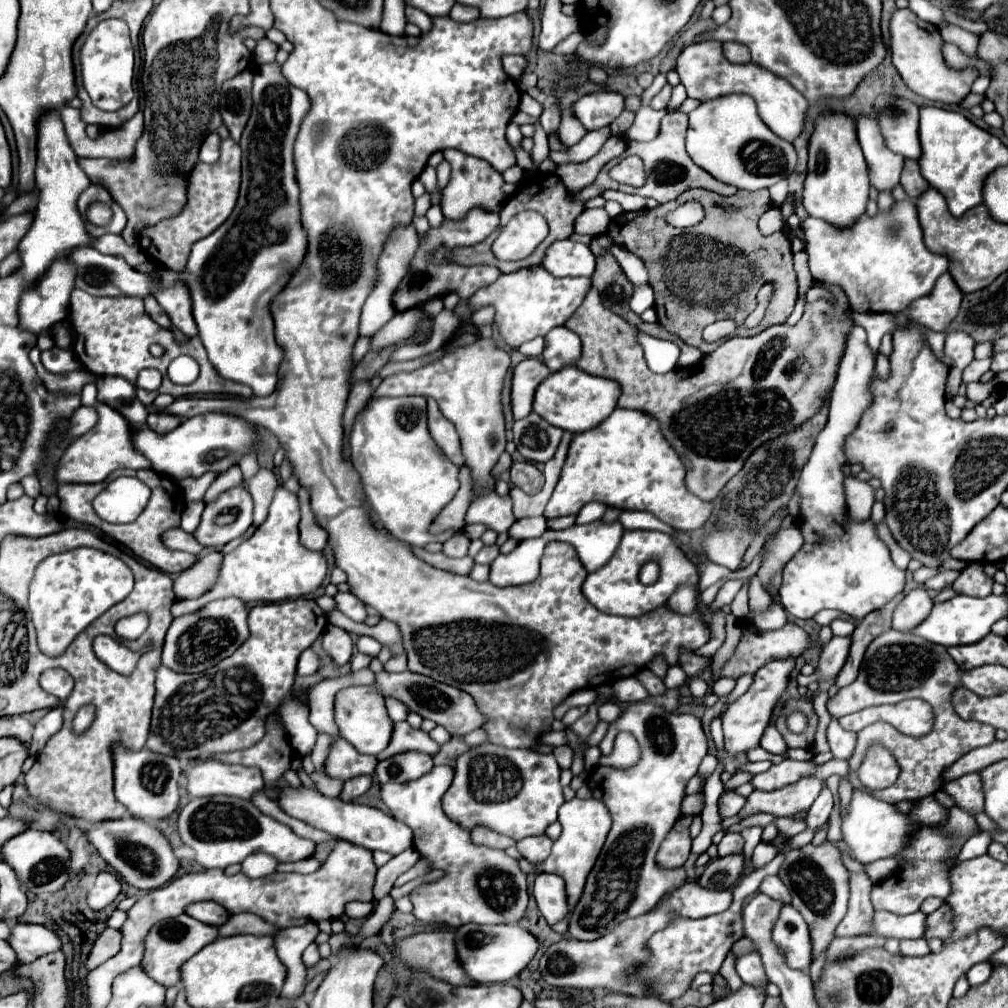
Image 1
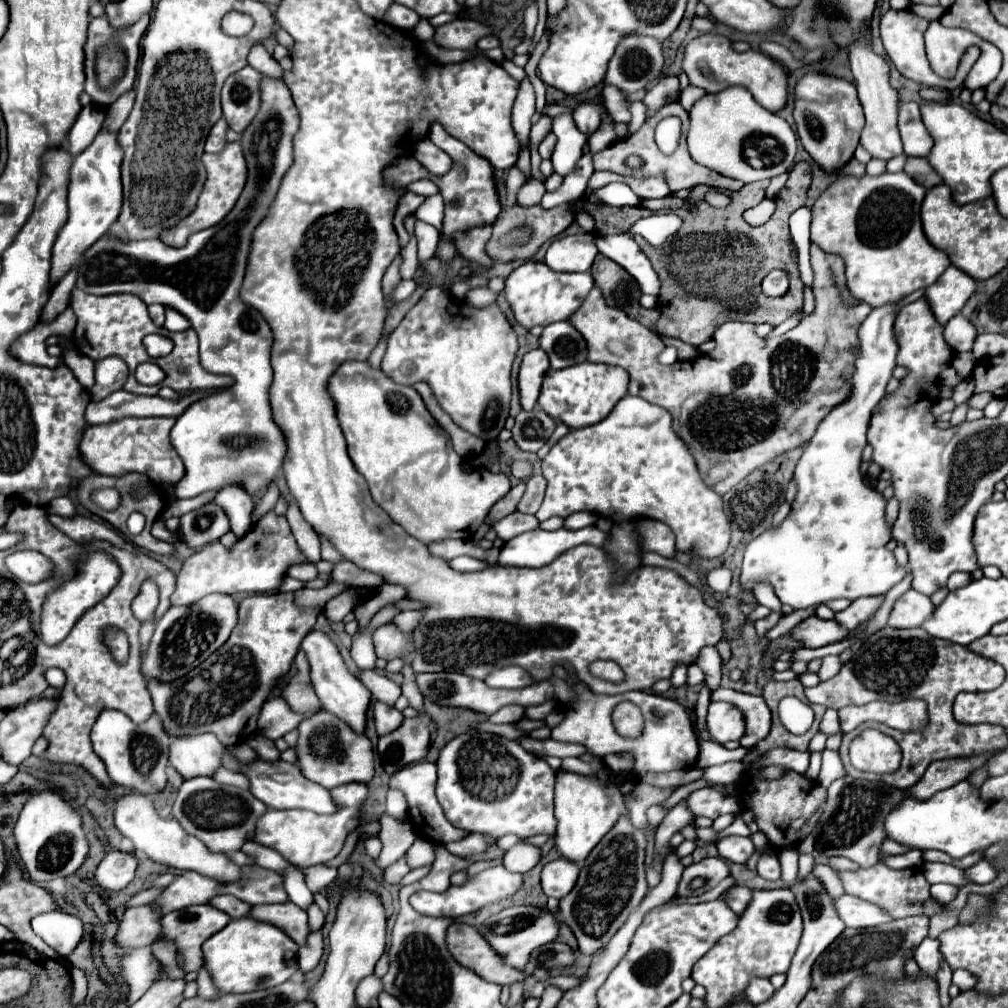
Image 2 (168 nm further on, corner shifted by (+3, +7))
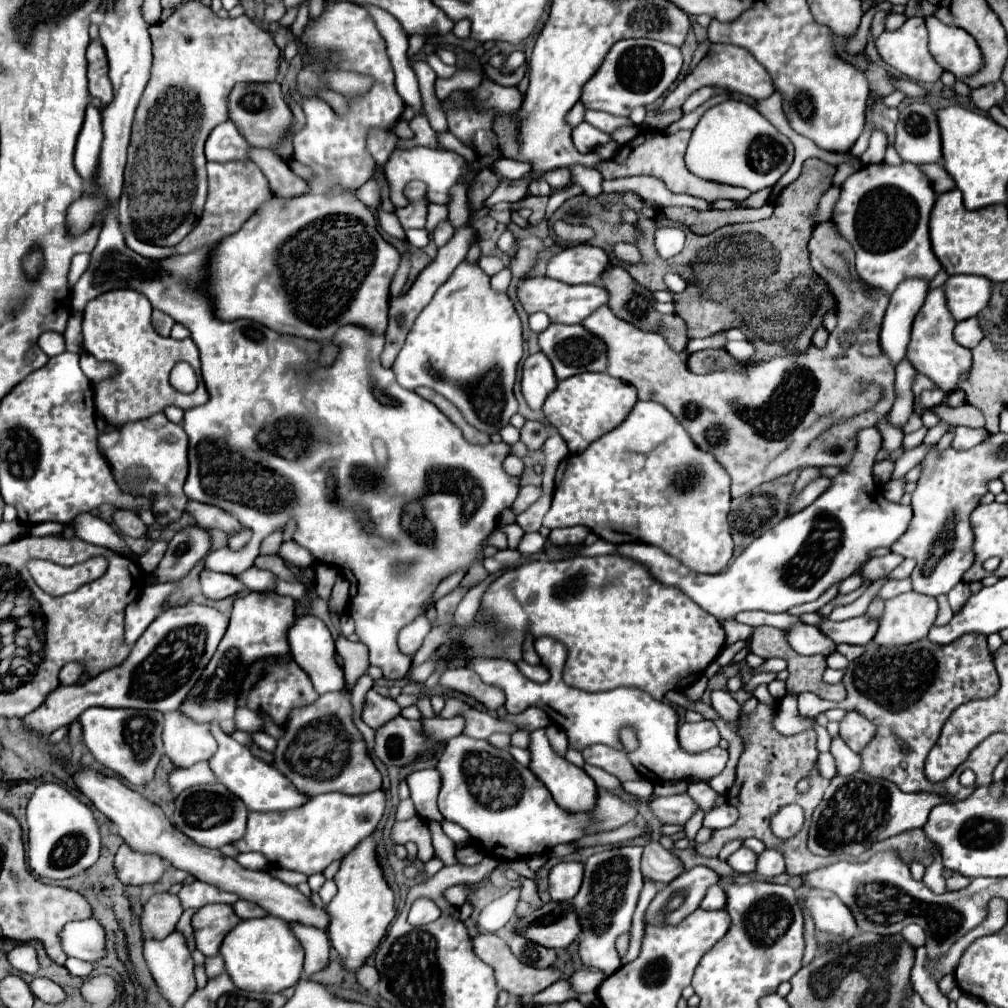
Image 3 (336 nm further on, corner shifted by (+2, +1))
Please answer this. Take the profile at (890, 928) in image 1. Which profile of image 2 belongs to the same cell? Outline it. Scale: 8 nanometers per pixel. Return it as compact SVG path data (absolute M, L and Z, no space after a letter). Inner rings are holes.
M841 896L835 900L837 914L849 928L873 928L877 924L891 922L893 918L887 912L881 912L877 904L869 904L865 900L859 900L855 896Z

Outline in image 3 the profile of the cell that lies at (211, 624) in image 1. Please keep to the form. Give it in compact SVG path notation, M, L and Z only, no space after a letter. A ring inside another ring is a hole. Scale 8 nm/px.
M186 604L164 610L130 648L128 658L110 670L104 670L96 678L84 680L82 684L58 686L46 702L24 716L24 724L36 734L52 734L56 728L74 722L86 708L138 708L138 710L158 710L170 712L178 710L192 690L202 670L216 652L224 630L228 628L228 616L222 612L202 606Z

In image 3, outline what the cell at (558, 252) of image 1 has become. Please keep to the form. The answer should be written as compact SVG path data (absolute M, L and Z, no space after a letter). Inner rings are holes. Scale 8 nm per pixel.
M578 244L560 250L548 262L548 278L566 284L598 284L602 272L610 266L608 254L590 244Z

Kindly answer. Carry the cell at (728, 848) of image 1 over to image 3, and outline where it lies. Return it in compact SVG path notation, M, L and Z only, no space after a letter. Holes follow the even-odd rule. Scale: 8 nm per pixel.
M738 848L730 858L728 864L738 872L738 874L750 874L756 870L756 854L750 848Z

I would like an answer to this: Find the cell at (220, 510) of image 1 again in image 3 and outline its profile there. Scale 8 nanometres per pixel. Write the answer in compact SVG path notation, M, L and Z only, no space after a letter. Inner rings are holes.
M194 526L174 534L168 542L168 550L160 564L148 574L150 584L160 582L178 582L182 580L198 560L202 560L210 550L210 536Z

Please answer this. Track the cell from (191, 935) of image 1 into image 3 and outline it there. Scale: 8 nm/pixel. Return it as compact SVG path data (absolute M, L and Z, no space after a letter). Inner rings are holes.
M208 904L200 908L192 918L196 948L204 956L216 956L224 936L238 922L240 918L234 914L234 908L230 904Z

